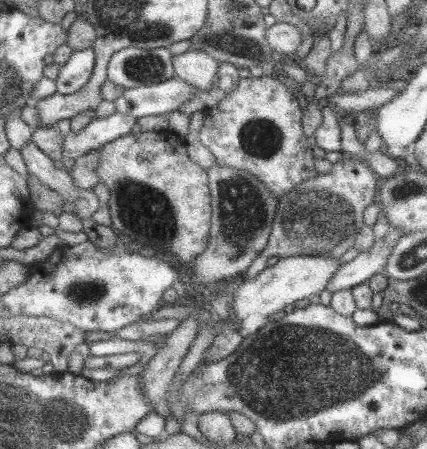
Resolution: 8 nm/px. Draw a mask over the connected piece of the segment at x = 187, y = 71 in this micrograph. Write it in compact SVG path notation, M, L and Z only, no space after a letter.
M189 50L171 56L175 76L197 89L207 90L213 86L215 74L219 70L220 61L215 60L203 50Z

